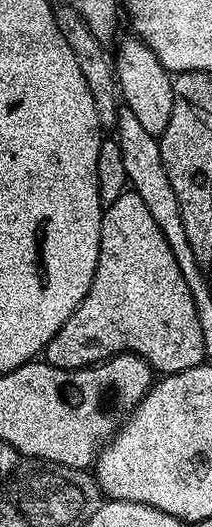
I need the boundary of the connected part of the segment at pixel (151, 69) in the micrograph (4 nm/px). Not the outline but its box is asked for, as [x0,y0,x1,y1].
[116,35,174,138]

